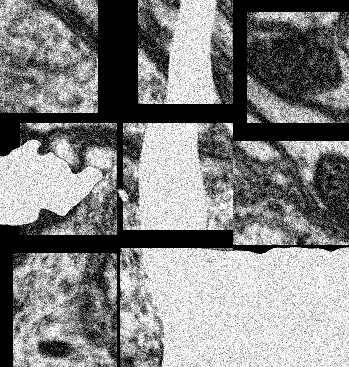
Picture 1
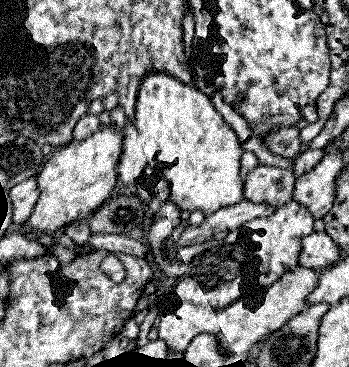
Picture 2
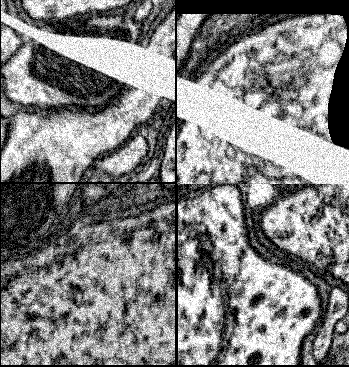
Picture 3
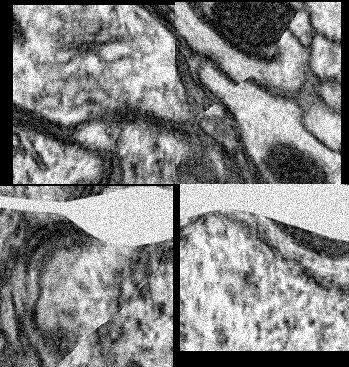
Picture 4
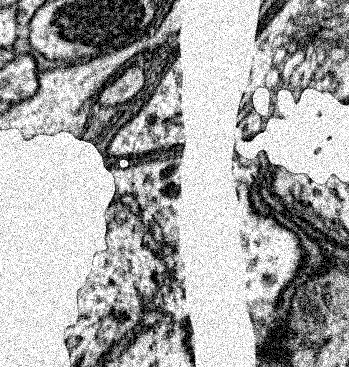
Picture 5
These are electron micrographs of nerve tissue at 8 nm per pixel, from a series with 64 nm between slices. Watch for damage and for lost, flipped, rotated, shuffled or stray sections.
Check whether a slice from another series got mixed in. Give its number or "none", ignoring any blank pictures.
2

